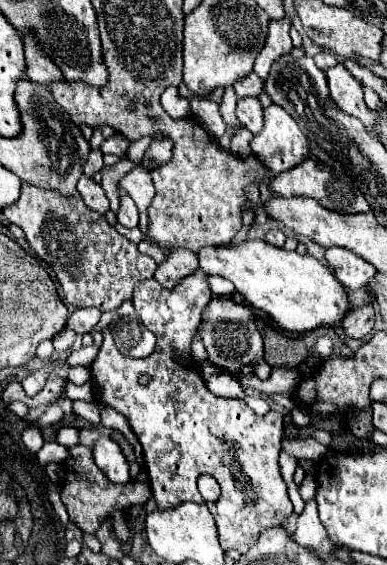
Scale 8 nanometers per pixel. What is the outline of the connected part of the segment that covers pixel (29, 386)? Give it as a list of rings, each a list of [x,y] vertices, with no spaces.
[[[47,367],[42,368],[42,370],[36,370],[32,374],[28,374],[24,380],[22,380],[22,386],[24,386],[24,392],[28,396],[34,396],[38,394],[42,388],[44,388],[44,382],[47,381],[50,371]]]

